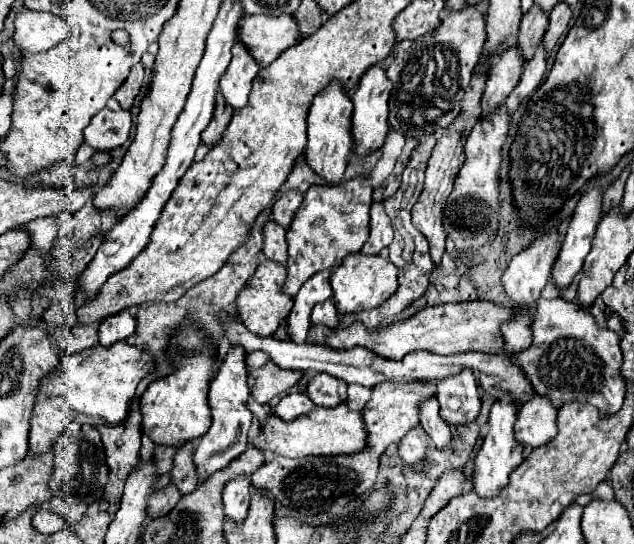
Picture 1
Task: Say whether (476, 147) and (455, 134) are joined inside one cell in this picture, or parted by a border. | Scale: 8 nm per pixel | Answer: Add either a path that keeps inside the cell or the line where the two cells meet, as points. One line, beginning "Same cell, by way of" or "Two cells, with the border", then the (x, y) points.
Two cells, with the border (442, 219), (445, 200), (453, 191), (455, 178), (465, 163), (464, 147), (466, 137), (471, 133), (475, 124), (480, 121)

